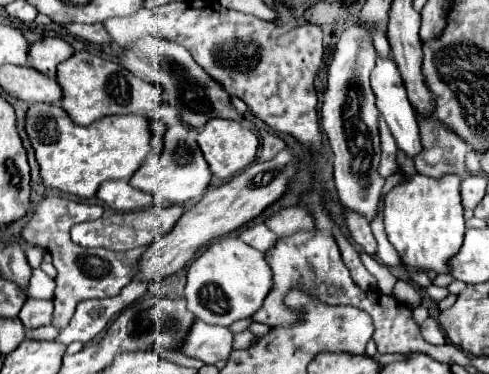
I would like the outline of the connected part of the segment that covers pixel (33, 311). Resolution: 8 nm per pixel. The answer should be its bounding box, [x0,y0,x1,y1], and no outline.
[20,299,52,329]

